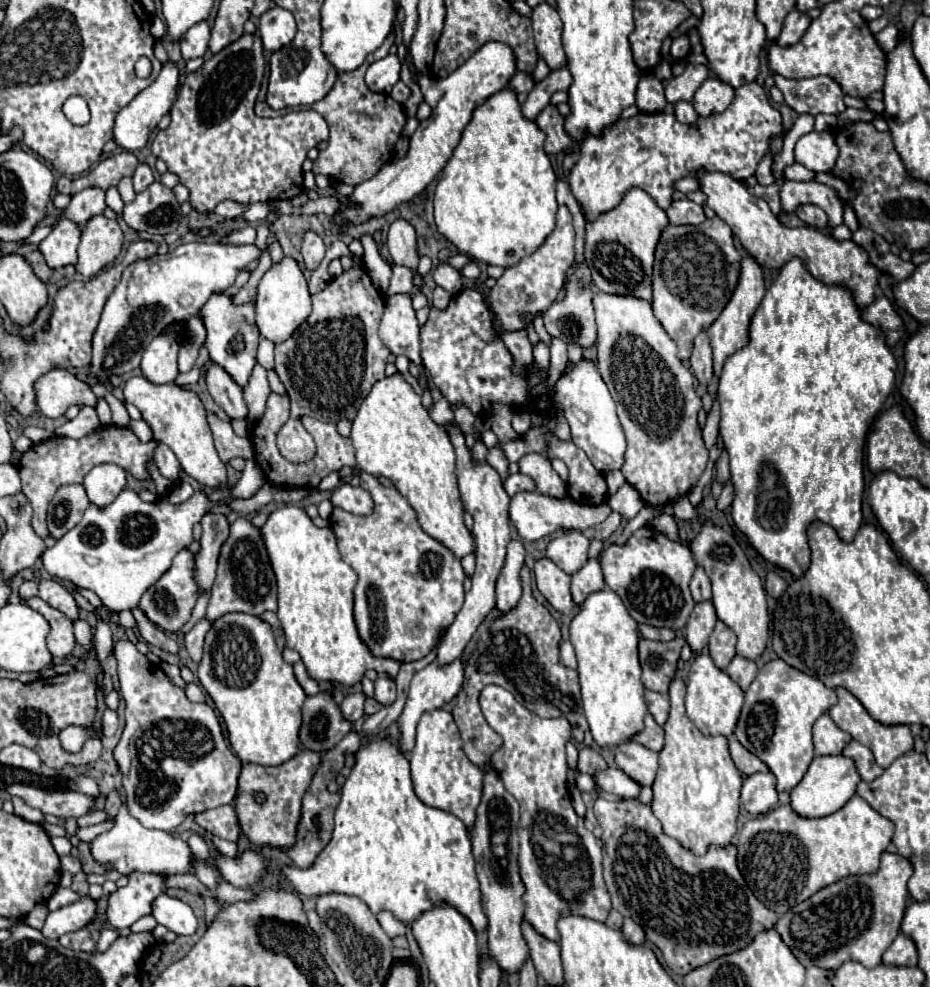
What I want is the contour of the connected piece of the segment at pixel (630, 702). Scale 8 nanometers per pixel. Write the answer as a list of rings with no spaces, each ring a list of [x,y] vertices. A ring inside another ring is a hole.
[[[610,589],[596,591],[580,605],[580,613],[570,623],[570,643],[578,661],[582,707],[590,733],[598,747],[616,749],[644,729],[644,685],[638,663],[638,627],[626,615],[626,607]]]

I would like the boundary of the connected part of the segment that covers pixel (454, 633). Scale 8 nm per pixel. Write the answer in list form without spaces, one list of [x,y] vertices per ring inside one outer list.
[[[450,423],[444,429],[446,429],[448,437],[450,437],[450,441],[454,445],[454,451],[456,451],[456,477],[458,477],[460,497],[464,501],[466,511],[474,519],[472,533],[476,537],[476,571],[472,575],[472,587],[466,593],[464,607],[456,615],[454,623],[448,627],[444,639],[442,639],[440,647],[438,647],[436,659],[438,659],[440,667],[446,667],[446,665],[454,663],[458,657],[462,657],[462,653],[464,653],[466,645],[470,643],[472,635],[476,633],[480,623],[486,619],[486,615],[494,609],[494,605],[496,605],[494,583],[498,579],[498,571],[502,571],[502,563],[506,559],[506,545],[510,543],[510,525],[508,525],[510,497],[506,495],[506,491],[502,487],[502,477],[486,461],[484,463],[474,461],[472,451],[464,443],[464,433],[460,431],[460,427],[456,423]]]

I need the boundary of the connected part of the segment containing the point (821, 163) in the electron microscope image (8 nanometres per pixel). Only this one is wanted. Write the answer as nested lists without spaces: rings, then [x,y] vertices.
[[[812,131],[798,139],[794,147],[794,157],[800,165],[804,165],[814,173],[830,171],[830,167],[834,167],[838,159],[838,147],[830,131],[822,131],[822,133]]]

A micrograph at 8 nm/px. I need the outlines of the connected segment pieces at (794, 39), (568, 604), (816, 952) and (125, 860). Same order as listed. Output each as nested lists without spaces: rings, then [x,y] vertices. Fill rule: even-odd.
[[[792,9],[784,19],[784,27],[782,27],[782,33],[778,37],[778,45],[786,47],[786,45],[798,43],[798,39],[804,35],[804,31],[808,29],[810,23],[812,23],[812,19],[806,13]]]
[[[548,557],[536,561],[534,567],[536,587],[546,597],[546,601],[558,611],[558,613],[572,613],[574,601],[570,595],[570,575],[566,575],[558,565],[554,565]]]
[[[884,851],[878,873],[852,875],[820,889],[810,899],[784,913],[776,923],[776,931],[804,967],[814,963],[820,969],[836,971],[846,961],[858,961],[872,969],[880,965],[882,953],[900,931],[910,875],[912,867],[908,859]]]
[[[124,807],[116,815],[116,823],[110,831],[98,835],[92,845],[92,857],[104,865],[112,863],[120,875],[130,875],[132,871],[142,873],[160,873],[160,875],[178,875],[178,873],[192,873],[192,855],[188,843],[176,835],[166,831],[152,831],[140,825]]]

